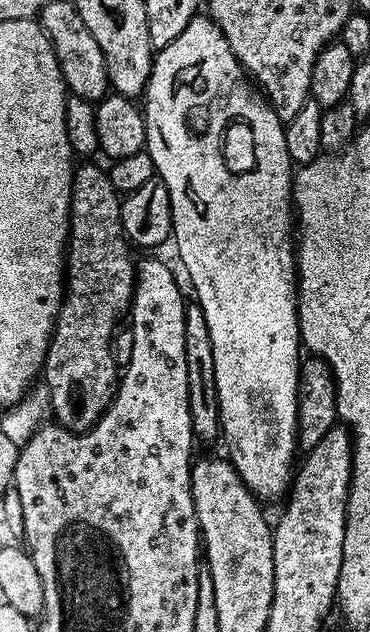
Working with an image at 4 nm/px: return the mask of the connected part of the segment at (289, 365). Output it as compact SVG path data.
M196 16L189 20L189 24L185 24L185 32L181 32L181 36L177 36L177 40L173 40L173 44L169 44L164 50L158 51L154 55L151 63L151 75L147 81L147 89L145 91L145 99L147 98L147 106L142 107L143 119L145 120L145 128L147 129L147 144L145 153L151 157L155 165L156 175L165 184L165 188L169 188L169 200L171 201L171 228L173 231L173 243L179 249L179 258L183 261L183 266L187 269L187 274L191 277L191 286L195 289L194 296L200 308L204 310L205 321L209 326L209 335L213 344L213 363L214 371L216 372L216 396L219 398L220 412L220 431L222 441L227 441L226 453L229 455L229 461L235 467L235 471L241 476L241 480L252 494L260 500L266 498L275 498L286 495L293 481L293 467L296 465L297 457L297 435L299 425L297 424L297 404L299 403L299 368L301 365L301 339L299 336L299 304L297 301L297 267L295 265L296 251L293 249L293 163L289 156L289 148L285 144L285 129L284 119L277 116L277 112L272 108L271 103L267 101L262 89L249 77L242 64L237 60L237 56L229 48L229 44L225 40L225 36L220 32L218 24L209 16Z

